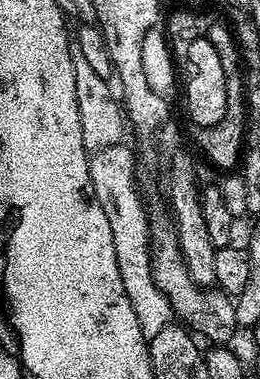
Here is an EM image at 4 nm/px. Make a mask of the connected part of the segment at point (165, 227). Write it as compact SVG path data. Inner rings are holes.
M167 212L151 214L148 226L152 236L152 275L154 283L166 295L173 314L180 317L189 330L195 331L201 338L209 337L212 343L228 343L238 332L236 323L236 303L221 289L204 288L190 277L190 271L179 249L179 239L176 238L176 226L173 218ZM197 329L197 330L196 330ZM200 333L201 334L200 334Z

